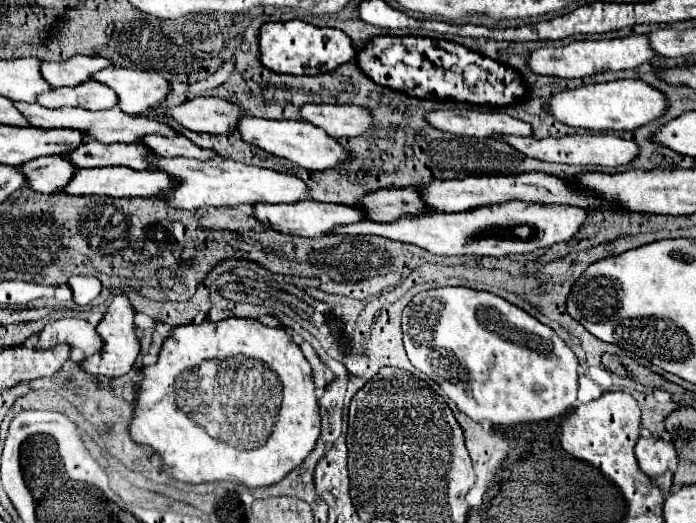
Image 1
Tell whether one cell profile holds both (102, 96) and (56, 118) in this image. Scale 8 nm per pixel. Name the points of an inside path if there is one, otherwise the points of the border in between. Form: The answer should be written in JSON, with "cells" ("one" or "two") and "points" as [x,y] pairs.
{"cells":"two","points":[[37,102],[40,105],[43,105],[47,108],[79,107],[82,109],[89,109],[92,111],[104,110],[117,106]]}

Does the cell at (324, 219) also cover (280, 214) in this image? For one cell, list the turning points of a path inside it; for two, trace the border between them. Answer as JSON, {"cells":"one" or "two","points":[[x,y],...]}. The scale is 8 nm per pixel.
{"cells":"one","points":[[303,216]]}

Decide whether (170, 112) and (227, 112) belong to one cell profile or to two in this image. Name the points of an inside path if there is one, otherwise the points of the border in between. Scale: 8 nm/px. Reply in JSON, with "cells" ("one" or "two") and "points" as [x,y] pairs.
{"cells":"one","points":[[224,108]]}

